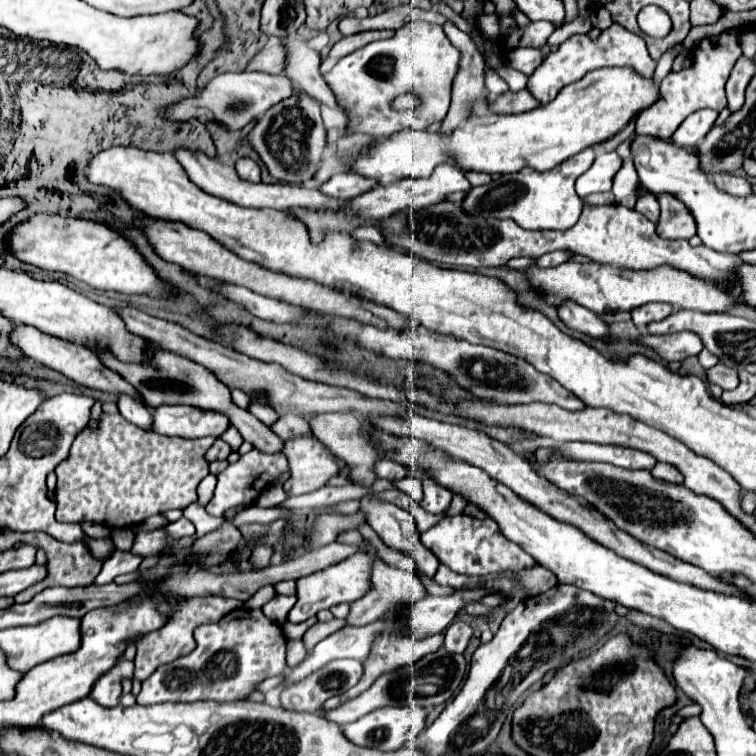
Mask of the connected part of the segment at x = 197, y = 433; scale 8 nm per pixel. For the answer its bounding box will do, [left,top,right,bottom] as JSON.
[152,406,228,438]

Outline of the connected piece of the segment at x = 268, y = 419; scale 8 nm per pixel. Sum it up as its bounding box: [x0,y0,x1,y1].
[248,404,278,426]

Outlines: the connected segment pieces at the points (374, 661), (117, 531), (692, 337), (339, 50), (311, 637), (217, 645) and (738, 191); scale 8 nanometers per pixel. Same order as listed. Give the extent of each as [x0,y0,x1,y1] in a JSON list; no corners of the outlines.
[[322,633,444,710],[111,528,135,551],[640,330,704,362],[327,30,394,66],[304,620,346,652],[136,608,286,704],[714,174,752,196]]

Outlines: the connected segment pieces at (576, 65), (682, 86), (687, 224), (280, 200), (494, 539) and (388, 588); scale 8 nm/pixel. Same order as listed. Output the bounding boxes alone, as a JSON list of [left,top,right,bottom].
[[526,24,656,104],[636,28,742,138],[656,192,696,240],[174,148,340,210],[422,514,536,576],[346,562,428,626]]

